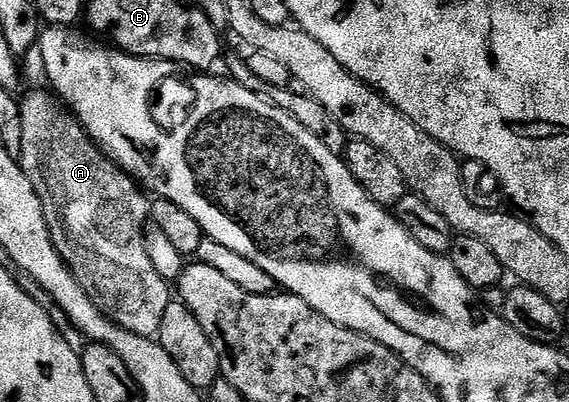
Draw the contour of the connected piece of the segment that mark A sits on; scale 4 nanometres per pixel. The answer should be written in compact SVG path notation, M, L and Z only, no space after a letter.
M44 91L45 92L29 92L26 96L22 95L20 97L21 113L23 114L23 146L21 147L19 163L23 174L27 174L27 178L35 190L35 194L39 194L45 221L49 227L51 242L69 268L69 273L76 278L79 282L79 286L83 286L83 290L89 295L91 302L108 320L115 321L123 330L127 330L136 336L156 337L157 331L159 330L159 322L163 322L163 310L167 310L167 306L171 302L171 284L170 281L163 279L162 276L158 274L155 270L155 266L151 266L151 257L147 255L145 230L143 226L150 223L151 220L150 197L142 191L138 181L134 180L128 172L124 172L115 161L109 159L109 157L97 147L97 143L85 133L85 127L77 121L76 116L61 103L60 99L58 99L52 91Z

